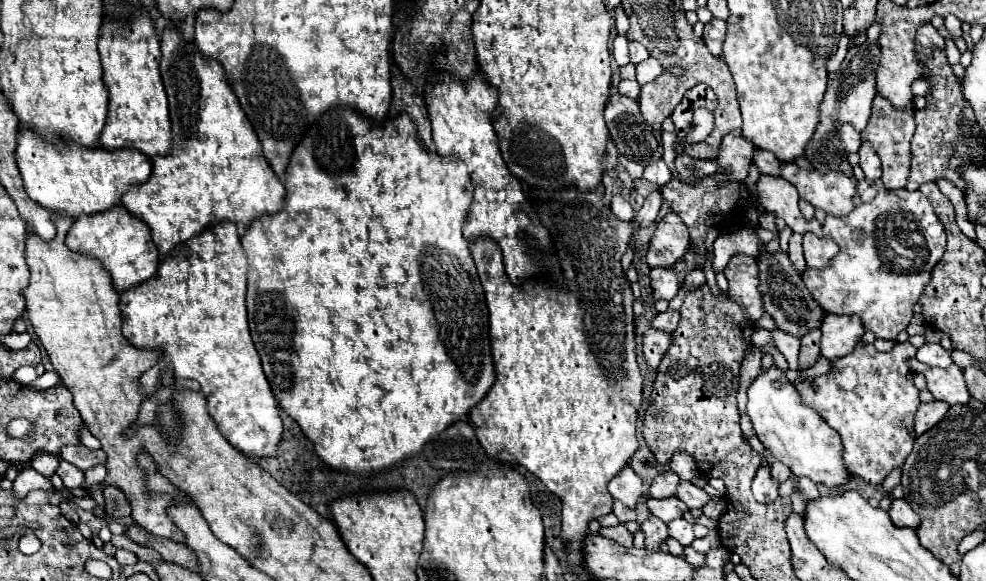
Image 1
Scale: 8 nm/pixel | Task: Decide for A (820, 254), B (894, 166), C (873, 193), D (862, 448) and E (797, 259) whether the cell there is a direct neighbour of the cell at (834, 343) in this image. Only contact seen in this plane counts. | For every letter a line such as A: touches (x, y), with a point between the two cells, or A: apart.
A: apart
B: apart
C: touches (849, 314)
D: touches (846, 354)
E: apart

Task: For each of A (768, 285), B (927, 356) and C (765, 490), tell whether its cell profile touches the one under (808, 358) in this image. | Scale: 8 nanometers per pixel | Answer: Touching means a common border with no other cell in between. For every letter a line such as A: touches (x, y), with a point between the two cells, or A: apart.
A: touches (809, 331)
B: apart
C: apart

